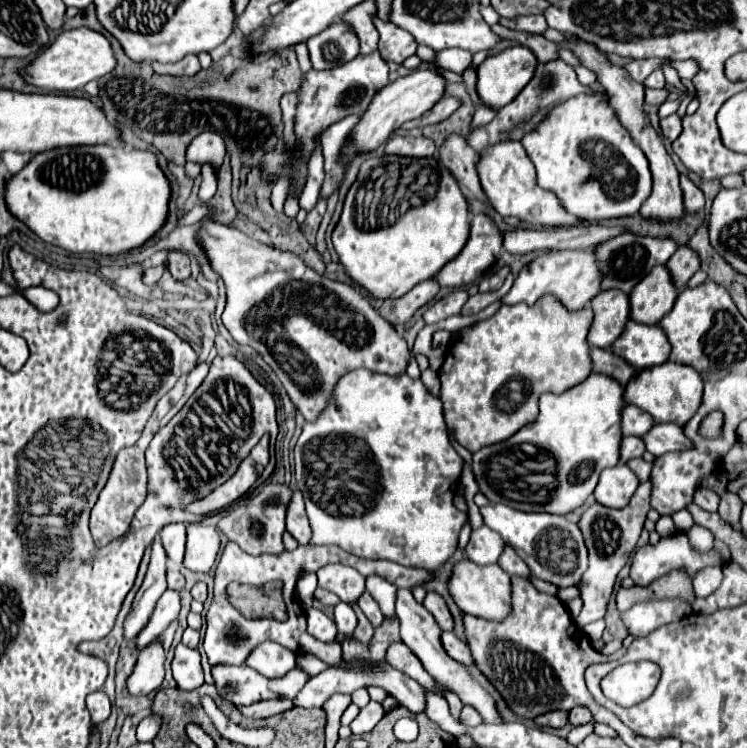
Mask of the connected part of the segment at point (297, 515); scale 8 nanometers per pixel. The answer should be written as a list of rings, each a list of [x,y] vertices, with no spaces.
[[[293,486],[293,494],[291,500],[287,504],[287,532],[295,538],[295,540],[309,540],[311,538],[311,526],[307,522],[307,514],[305,514],[305,506],[303,506],[303,498],[301,492]]]

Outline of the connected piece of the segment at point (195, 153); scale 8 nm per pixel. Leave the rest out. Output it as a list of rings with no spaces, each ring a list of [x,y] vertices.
[[[199,134],[187,148],[187,162],[195,162],[199,166],[211,164],[215,170],[215,176],[223,164],[225,158],[225,142],[219,134]]]

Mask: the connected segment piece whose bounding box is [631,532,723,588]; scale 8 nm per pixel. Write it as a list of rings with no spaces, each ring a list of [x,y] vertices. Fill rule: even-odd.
[[[675,532],[669,538],[661,538],[657,544],[645,544],[635,550],[633,560],[631,560],[631,580],[635,582],[635,586],[647,588],[651,582],[655,582],[661,576],[667,576],[673,570],[685,570],[685,574],[693,580],[699,570],[707,566],[721,566],[721,564],[723,564],[723,558],[717,550],[709,550],[701,554],[689,544],[689,538],[685,532]]]

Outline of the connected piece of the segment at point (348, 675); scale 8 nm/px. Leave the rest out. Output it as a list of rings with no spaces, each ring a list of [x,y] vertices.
[[[349,660],[347,662],[347,668],[339,668],[339,666],[333,666],[333,668],[327,668],[323,672],[319,672],[317,676],[310,678],[308,682],[303,686],[303,690],[293,698],[293,704],[295,706],[303,706],[303,708],[321,708],[323,702],[331,696],[331,694],[353,694],[355,690],[359,688],[369,688],[369,686],[377,686],[377,688],[383,688],[387,690],[401,706],[405,706],[407,710],[419,714],[423,712],[423,688],[419,682],[415,682],[413,678],[405,676],[403,672],[395,670],[387,660],[381,660],[381,662],[371,662],[371,660]]]

